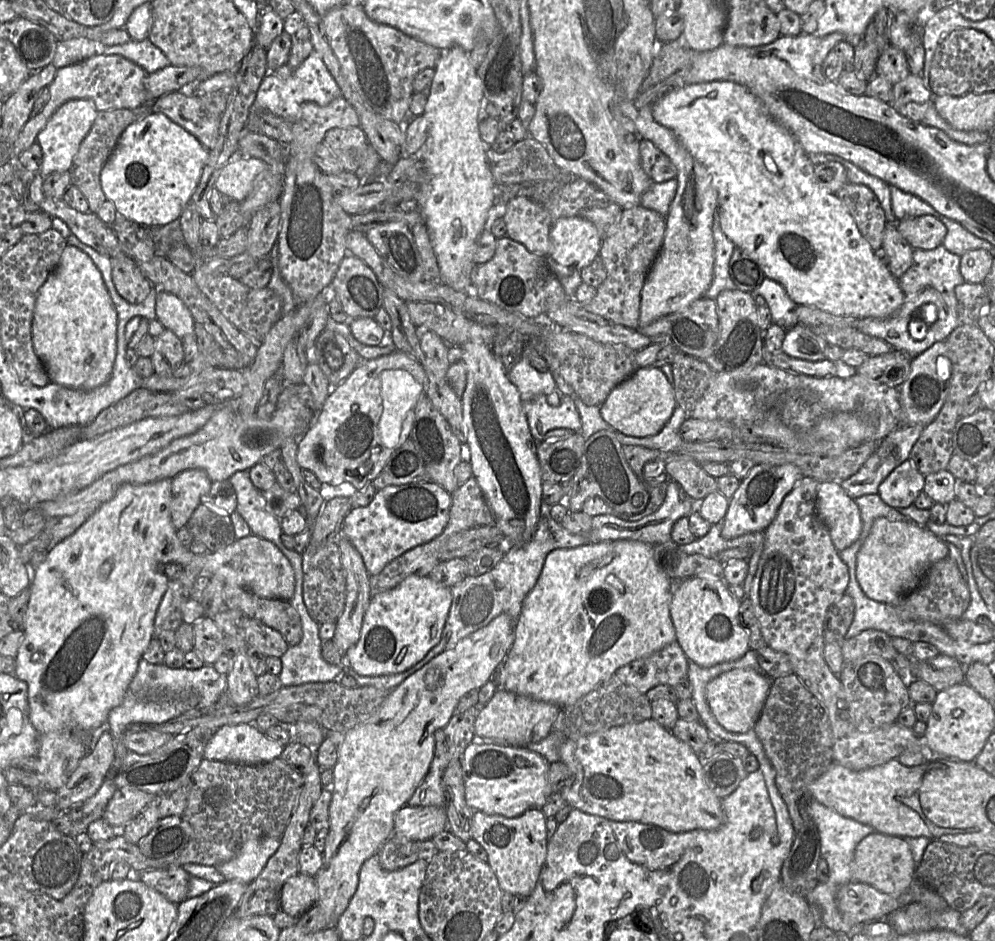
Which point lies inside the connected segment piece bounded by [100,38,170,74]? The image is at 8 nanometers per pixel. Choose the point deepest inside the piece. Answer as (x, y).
(144, 53)

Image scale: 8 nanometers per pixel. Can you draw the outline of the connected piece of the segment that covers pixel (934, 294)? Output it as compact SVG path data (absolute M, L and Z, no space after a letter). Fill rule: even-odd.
M940 245L931 250L914 249L912 265L899 280L904 293L904 301L900 308L886 318L868 317L857 320L860 332L888 342L894 349L900 350L915 358L934 343L945 341L955 328L961 325L957 313L958 301L954 289L965 283L960 272L961 256L951 253ZM934 304L937 308L937 319L927 325L923 319L922 307Z

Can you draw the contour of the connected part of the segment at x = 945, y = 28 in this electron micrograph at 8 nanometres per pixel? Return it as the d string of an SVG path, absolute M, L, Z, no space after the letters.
M955 4L952 7L935 13L934 16L925 23L923 39L925 58L922 79L926 87L929 87L931 63L938 45L955 30L973 29L972 22L973 21L960 15L956 10Z

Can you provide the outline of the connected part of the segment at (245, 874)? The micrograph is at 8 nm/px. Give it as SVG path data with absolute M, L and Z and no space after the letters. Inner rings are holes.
M274 837L250 839L233 859L215 868L226 881L250 884L262 872L280 843L281 838Z

